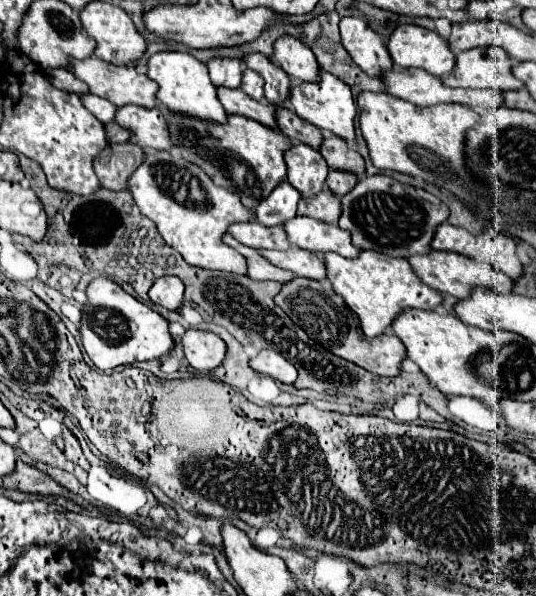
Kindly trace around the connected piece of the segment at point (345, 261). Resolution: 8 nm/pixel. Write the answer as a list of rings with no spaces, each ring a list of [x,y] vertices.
[[[360,250],[358,258],[340,258],[340,254],[324,254],[326,278],[330,280],[336,294],[340,294],[346,306],[360,318],[360,328],[366,338],[374,338],[390,326],[390,320],[396,318],[402,308],[426,308],[434,310],[442,296],[440,292],[426,286],[410,268],[404,258],[392,258],[378,254],[374,250]]]

